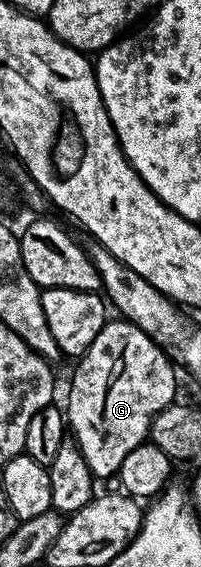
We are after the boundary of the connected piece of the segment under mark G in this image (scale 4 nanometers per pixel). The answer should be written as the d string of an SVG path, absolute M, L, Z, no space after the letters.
M105 321L94 344L75 363L66 405L67 429L96 480L119 474L122 460L149 437L158 412L177 401L177 367L164 347L133 322L112 321Z

